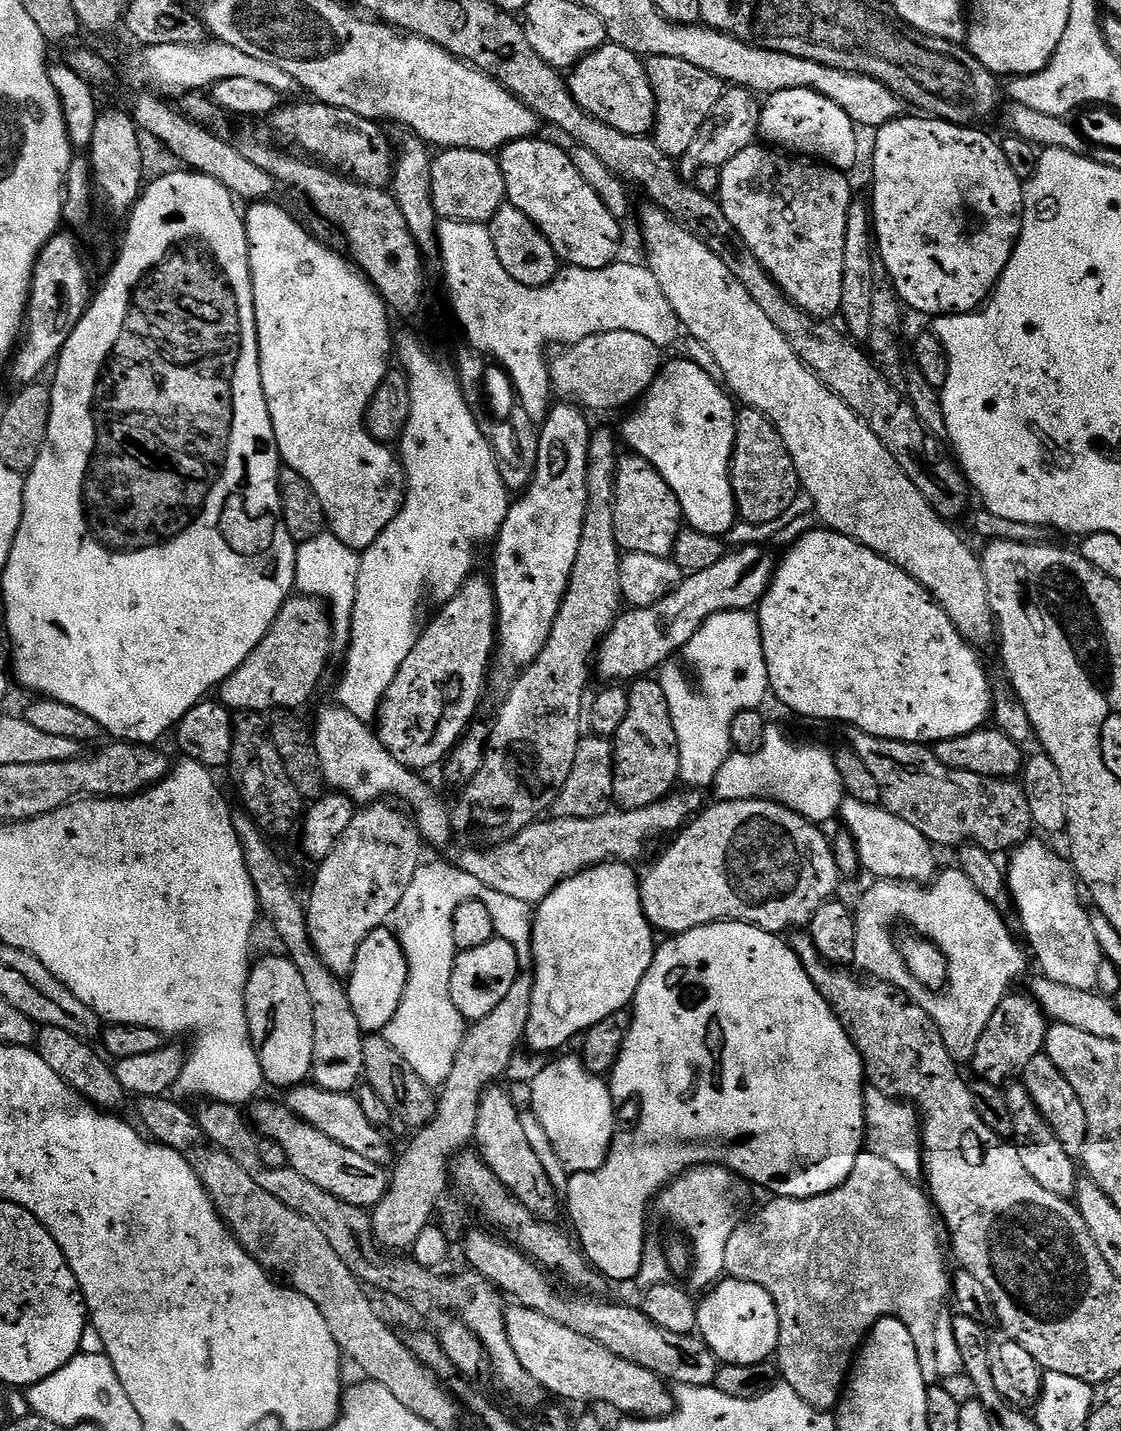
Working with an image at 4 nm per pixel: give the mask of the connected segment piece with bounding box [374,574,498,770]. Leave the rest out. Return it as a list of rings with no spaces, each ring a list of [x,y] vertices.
[[[473,574],[469,576],[468,581],[460,587],[460,592],[454,594],[454,598],[443,601],[439,608],[440,613],[429,624],[427,621],[426,627],[416,637],[414,650],[410,650],[406,662],[402,662],[402,670],[398,670],[398,674],[394,674],[394,682],[390,686],[390,690],[386,690],[384,701],[380,703],[380,711],[374,721],[374,731],[379,736],[382,746],[386,748],[395,760],[402,762],[402,766],[413,770],[425,770],[424,768],[434,767],[436,763],[439,765],[441,762],[447,761],[452,749],[460,743],[465,732],[468,731],[473,721],[477,719],[476,711],[479,710],[480,699],[484,696],[484,679],[488,676],[488,663],[493,663],[498,643],[496,639],[496,591],[492,588],[492,581],[487,575],[479,576],[479,574]]]

